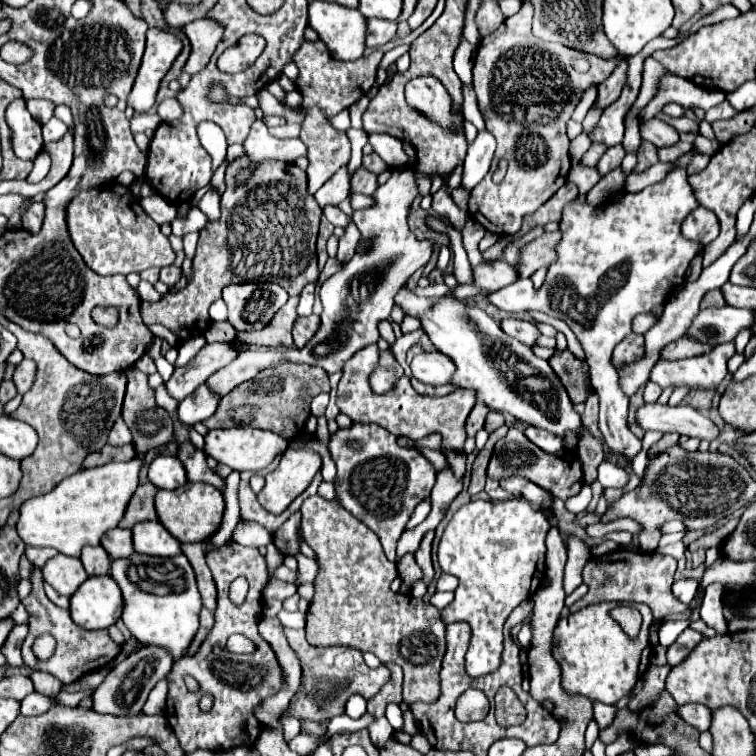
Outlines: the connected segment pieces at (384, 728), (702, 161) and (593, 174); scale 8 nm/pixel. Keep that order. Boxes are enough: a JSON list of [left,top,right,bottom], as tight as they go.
[[368,716,394,748],[688,154,710,174],[568,164,600,194]]

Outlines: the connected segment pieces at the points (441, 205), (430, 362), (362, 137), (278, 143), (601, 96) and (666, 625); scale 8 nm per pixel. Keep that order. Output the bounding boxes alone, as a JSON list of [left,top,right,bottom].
[[432,186,468,230],[410,350,456,386],[348,128,368,176],[244,120,306,162],[594,60,626,110],[659,620,690,647]]

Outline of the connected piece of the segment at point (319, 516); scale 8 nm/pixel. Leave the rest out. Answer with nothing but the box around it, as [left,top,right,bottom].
[300,496,446,704]

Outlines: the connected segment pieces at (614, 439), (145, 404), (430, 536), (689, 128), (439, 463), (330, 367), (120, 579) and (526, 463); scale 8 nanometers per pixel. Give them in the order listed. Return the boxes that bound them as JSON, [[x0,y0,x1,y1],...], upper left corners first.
[[488,166,700,458],[122,366,174,454],[416,532,434,584],[656,112,698,134],[416,448,446,470],[208,168,434,396],[110,552,202,658],[488,428,582,500]]

